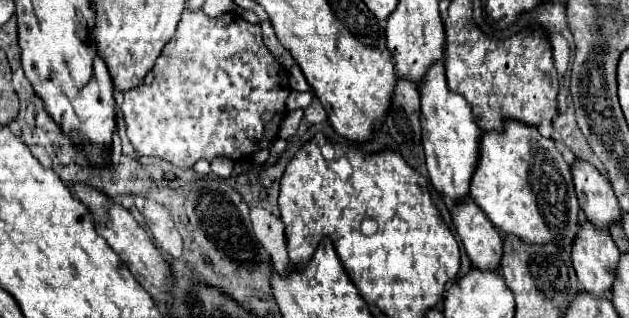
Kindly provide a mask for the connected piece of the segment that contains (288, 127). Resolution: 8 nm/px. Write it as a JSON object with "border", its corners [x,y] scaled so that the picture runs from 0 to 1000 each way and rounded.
{"border":[[[466,346],[459,365],[453,365],[450,396],[444,409],[444,434],[450,434],[450,440],[463,434],[472,415],[472,396],[475,396],[479,371],[482,371],[482,346]]]}

